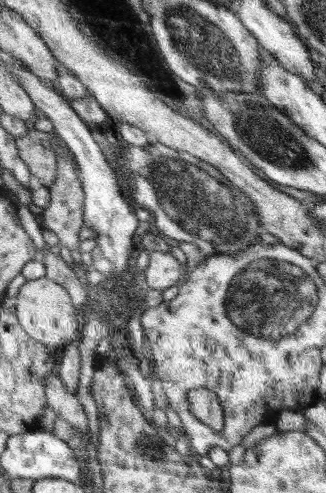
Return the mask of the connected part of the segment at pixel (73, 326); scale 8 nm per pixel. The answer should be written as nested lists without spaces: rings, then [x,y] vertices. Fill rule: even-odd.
[[[43,277],[26,281],[16,297],[18,322],[30,338],[61,351],[78,337],[79,322],[67,290],[53,279]]]

